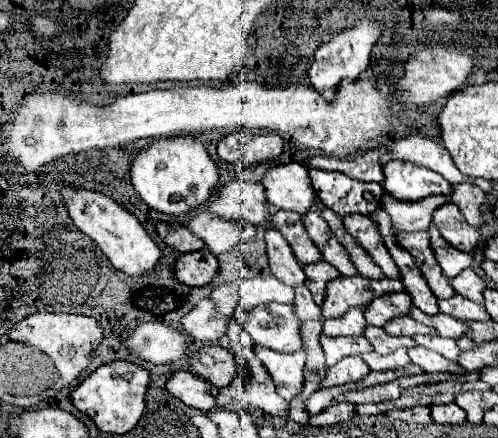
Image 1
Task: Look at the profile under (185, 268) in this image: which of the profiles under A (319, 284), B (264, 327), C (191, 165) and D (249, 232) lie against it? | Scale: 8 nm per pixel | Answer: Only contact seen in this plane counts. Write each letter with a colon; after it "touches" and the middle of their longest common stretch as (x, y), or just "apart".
A: apart
B: apart
C: apart
D: touches (211, 251)

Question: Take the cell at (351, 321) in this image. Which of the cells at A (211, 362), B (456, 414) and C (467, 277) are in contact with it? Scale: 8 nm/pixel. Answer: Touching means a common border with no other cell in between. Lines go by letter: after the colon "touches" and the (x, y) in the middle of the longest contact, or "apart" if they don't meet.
A: apart
B: apart
C: apart

